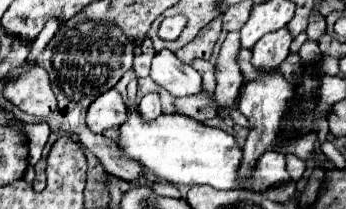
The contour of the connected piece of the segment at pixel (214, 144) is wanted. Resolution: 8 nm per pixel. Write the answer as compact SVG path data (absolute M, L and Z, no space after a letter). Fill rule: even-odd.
M131 106L125 122L117 128L117 146L155 178L171 184L207 184L217 190L239 186L237 168L241 164L241 148L235 138L221 128L205 126L185 114L161 114L155 120L145 120L139 108Z

